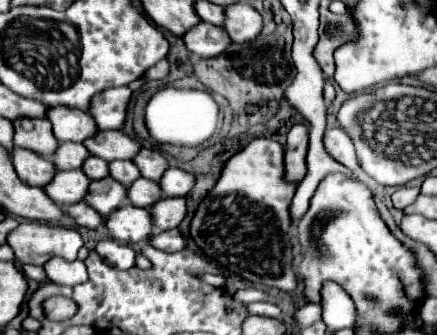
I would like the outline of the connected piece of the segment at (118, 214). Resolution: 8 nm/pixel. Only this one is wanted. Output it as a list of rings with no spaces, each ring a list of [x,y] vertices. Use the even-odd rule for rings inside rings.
[[[134,205],[118,207],[104,219],[104,227],[112,239],[126,245],[148,241],[154,229],[150,223],[150,213]]]

